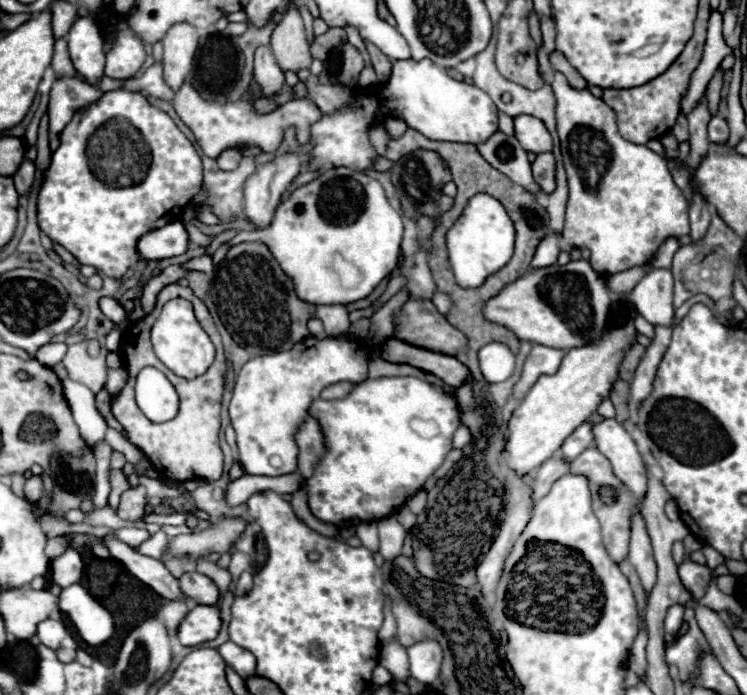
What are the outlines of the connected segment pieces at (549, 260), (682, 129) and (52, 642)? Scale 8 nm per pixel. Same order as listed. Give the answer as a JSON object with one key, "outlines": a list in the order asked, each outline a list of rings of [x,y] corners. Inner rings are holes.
{"outlines":[[[[548,232],[548,236],[540,242],[534,258],[532,258],[532,268],[544,268],[544,266],[550,266],[558,260],[558,254],[560,254],[560,248],[558,248],[558,240],[560,240],[560,234],[558,232]]],[[[684,114],[678,116],[678,120],[676,120],[676,124],[674,124],[674,128],[670,132],[672,132],[672,136],[678,142],[686,142],[688,140],[688,122],[686,122],[686,116]]],[[[48,618],[48,620],[44,620],[44,622],[40,622],[38,624],[38,638],[40,638],[40,642],[44,644],[44,646],[48,646],[48,648],[52,648],[52,650],[58,650],[60,648],[60,644],[62,644],[62,640],[66,638],[66,628],[64,628],[64,624],[60,622],[60,620],[54,620],[54,618]]]]}

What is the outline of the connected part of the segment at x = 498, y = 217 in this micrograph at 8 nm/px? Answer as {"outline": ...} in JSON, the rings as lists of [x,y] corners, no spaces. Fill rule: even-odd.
{"outline":[[[476,194],[468,200],[458,220],[454,220],[454,224],[446,232],[446,248],[458,286],[478,288],[490,274],[498,272],[498,268],[506,266],[508,260],[512,258],[514,224],[506,208],[502,208],[502,204],[494,200],[494,196]]]}

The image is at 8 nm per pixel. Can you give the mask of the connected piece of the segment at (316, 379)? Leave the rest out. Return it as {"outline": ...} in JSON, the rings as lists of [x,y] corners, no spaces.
{"outline":[[[338,336],[338,338],[306,338],[304,342],[294,344],[288,352],[276,352],[268,356],[258,356],[248,360],[238,372],[234,396],[230,402],[230,418],[236,430],[236,442],[240,452],[240,462],[246,468],[246,474],[262,474],[262,476],[282,476],[298,470],[298,444],[296,432],[308,418],[310,404],[320,398],[320,392],[336,382],[362,382],[368,376],[368,356],[356,338]]]}

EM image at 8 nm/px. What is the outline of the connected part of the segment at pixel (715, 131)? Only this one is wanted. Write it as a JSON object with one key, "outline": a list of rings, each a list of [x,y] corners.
{"outline":[[[712,116],[710,124],[708,124],[708,138],[714,144],[726,144],[726,140],[728,140],[728,124],[726,124],[724,118]]]}

